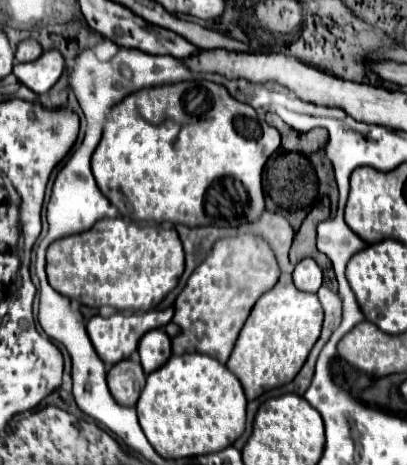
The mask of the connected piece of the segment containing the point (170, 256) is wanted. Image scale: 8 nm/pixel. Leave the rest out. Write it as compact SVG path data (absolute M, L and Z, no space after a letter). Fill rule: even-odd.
M100 219L90 231L54 241L46 253L48 283L68 299L78 299L86 307L110 305L118 311L150 311L156 307L176 285L184 273L184 249L176 229L164 229L160 225L138 225L132 221Z

